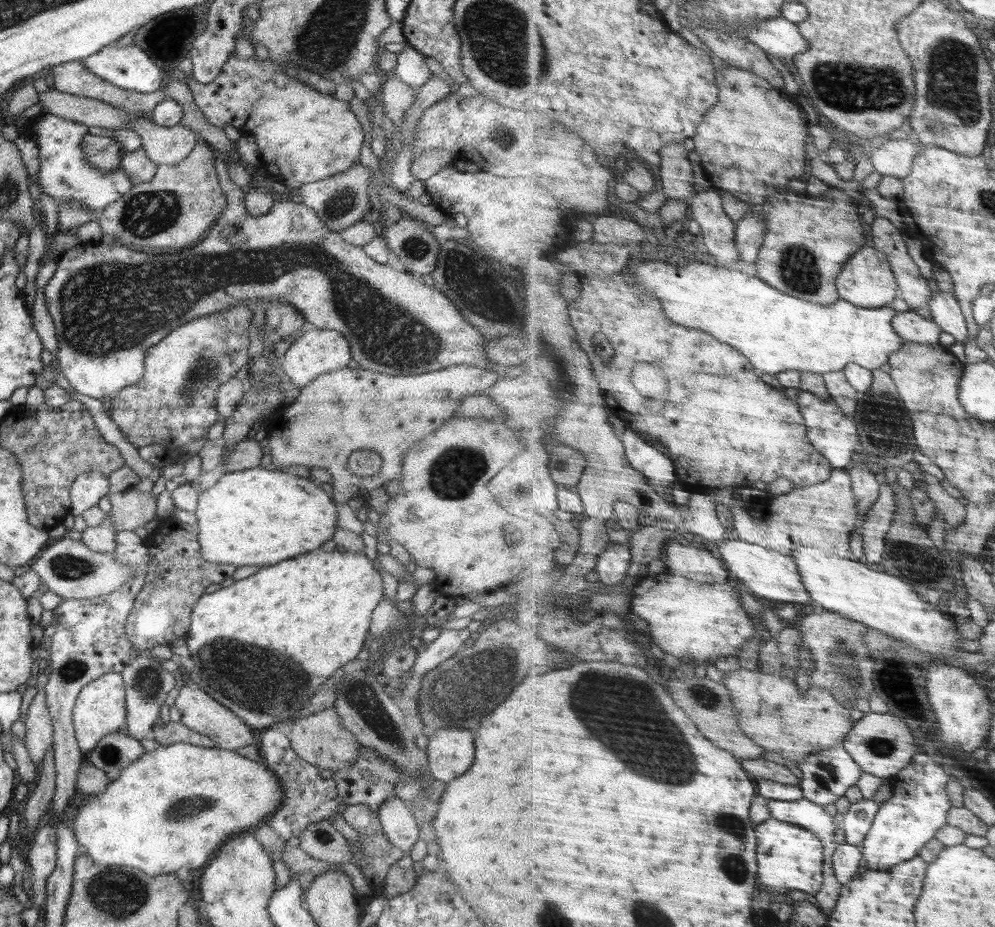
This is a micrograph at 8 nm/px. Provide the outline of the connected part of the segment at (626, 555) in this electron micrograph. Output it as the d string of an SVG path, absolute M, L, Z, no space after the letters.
M612 542L610 546L599 556L597 568L593 574L602 582L609 585L621 583L626 578L630 566L632 566L632 552L630 544Z

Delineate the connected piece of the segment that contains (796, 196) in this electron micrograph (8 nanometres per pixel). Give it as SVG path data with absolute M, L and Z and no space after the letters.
M833 188L821 195L809 195L790 190L788 194L778 194L767 199L762 206L750 202L750 211L763 210L768 219L768 236L761 248L757 277L766 280L782 292L790 292L791 296L807 302L831 306L841 300L837 281L842 275L846 263L862 248L866 247L866 230L862 226L862 216L858 214L854 198L838 188Z

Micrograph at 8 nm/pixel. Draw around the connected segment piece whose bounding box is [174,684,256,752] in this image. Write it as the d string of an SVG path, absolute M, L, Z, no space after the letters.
M185 684L179 690L174 706L180 712L182 724L198 733L202 733L204 736L210 737L218 749L235 752L237 749L248 747L256 741L250 733L250 728L241 718L238 718L231 710L207 695L206 692L191 684Z

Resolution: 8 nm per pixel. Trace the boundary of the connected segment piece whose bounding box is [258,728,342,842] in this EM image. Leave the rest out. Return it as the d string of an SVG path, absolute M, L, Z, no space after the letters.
M266 728L260 735L258 744L264 766L277 777L281 785L282 803L266 821L266 825L279 836L281 841L295 841L306 826L320 820L329 821L332 815L338 813L342 802L338 799L337 785L332 780L322 778L316 766L300 758L291 748L290 739L286 735L276 729Z

